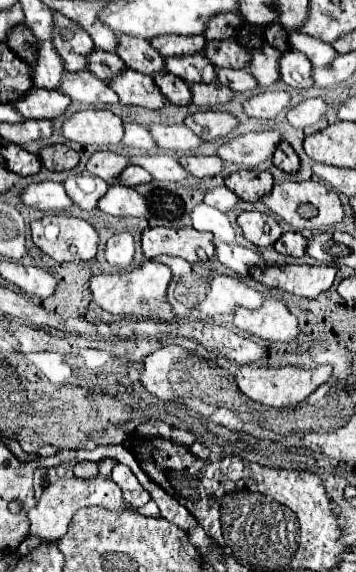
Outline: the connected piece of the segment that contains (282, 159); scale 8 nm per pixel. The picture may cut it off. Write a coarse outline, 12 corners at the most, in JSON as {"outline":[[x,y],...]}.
{"outline":[[287,143],[275,149],[273,163],[285,173],[297,173],[299,157]]}

